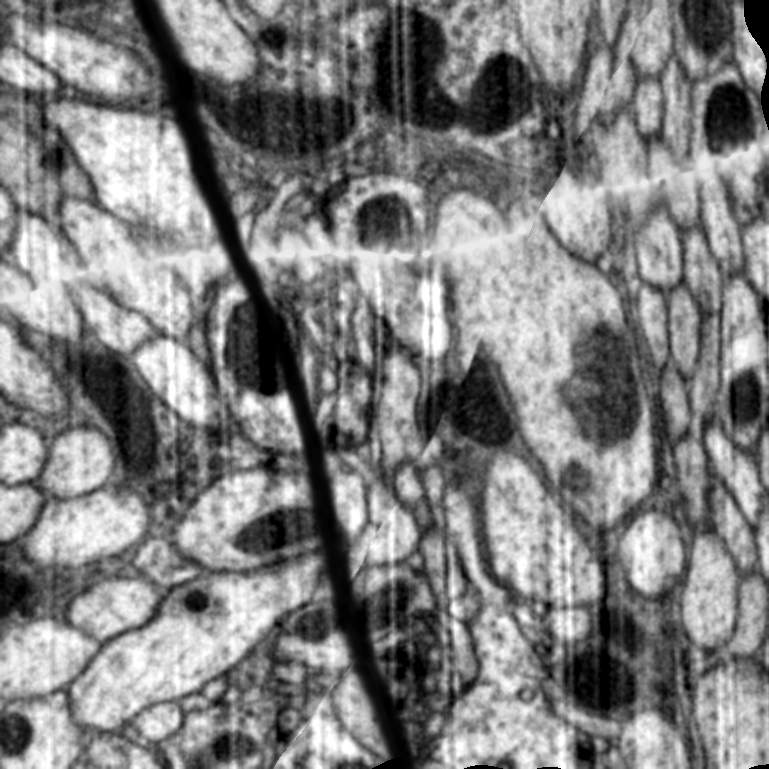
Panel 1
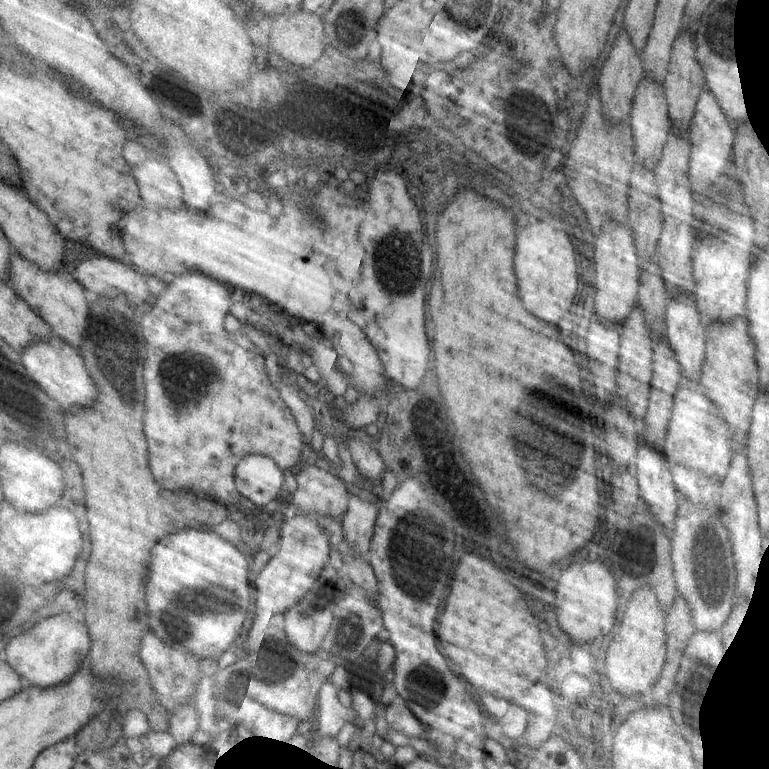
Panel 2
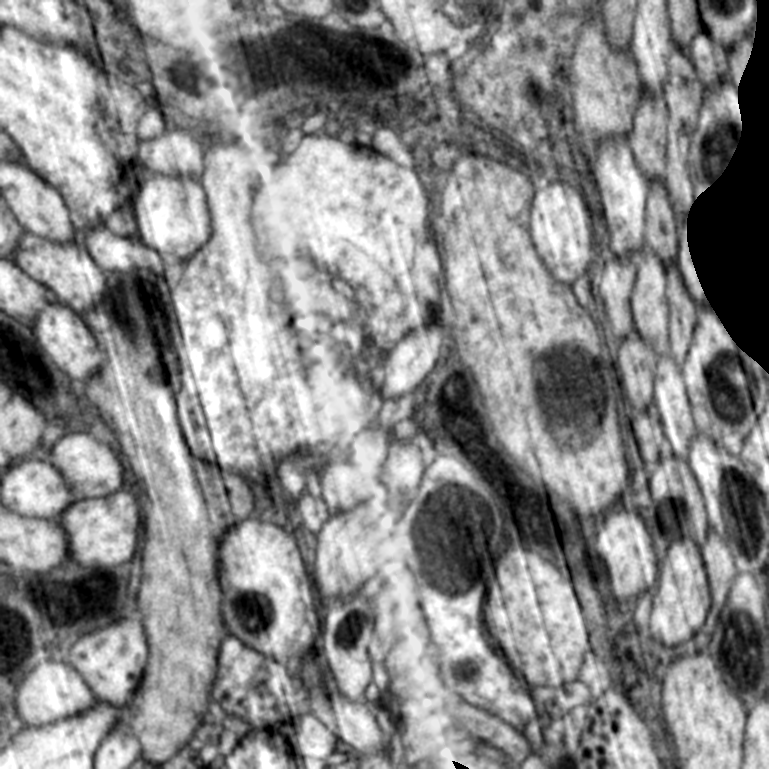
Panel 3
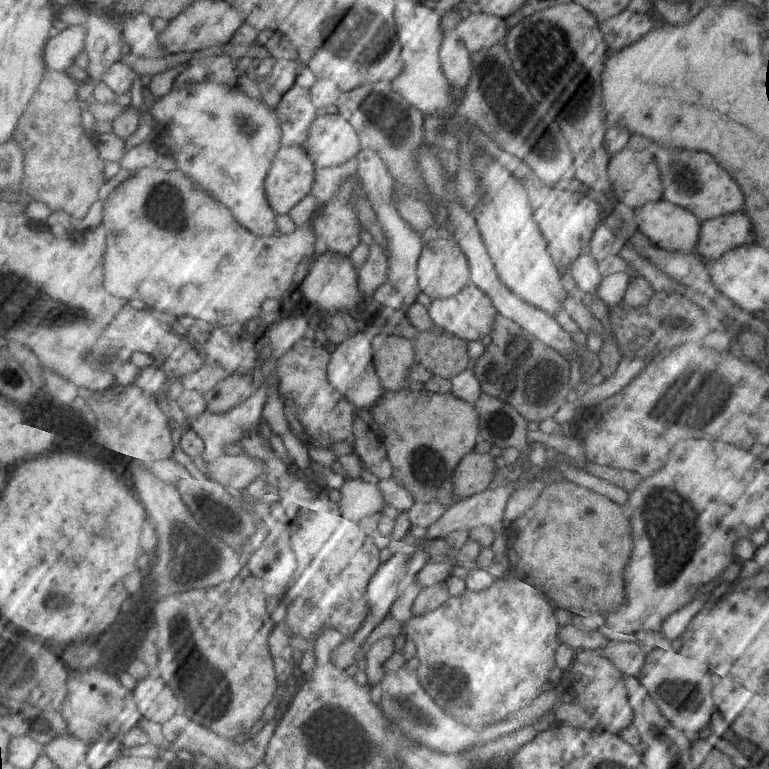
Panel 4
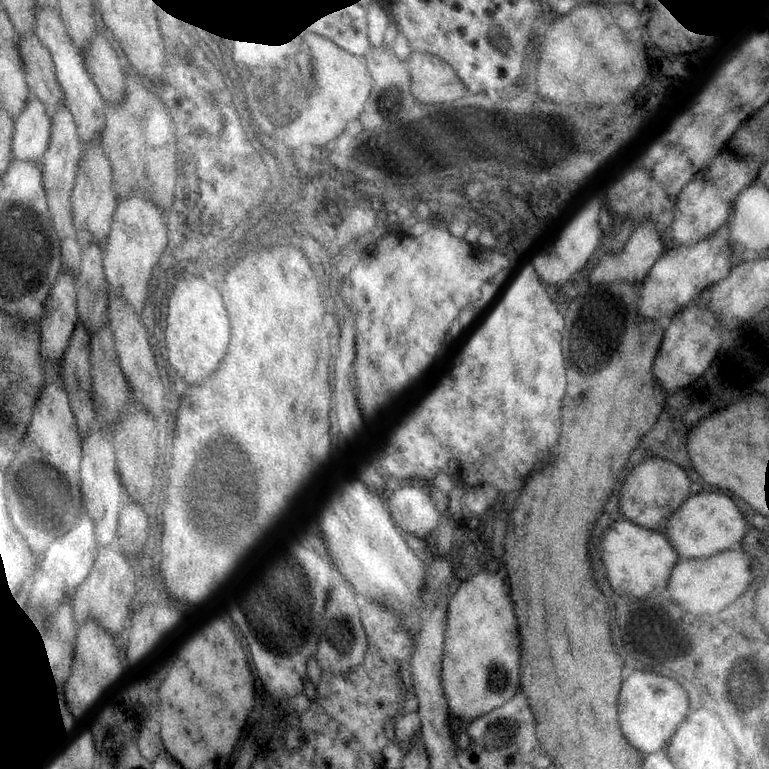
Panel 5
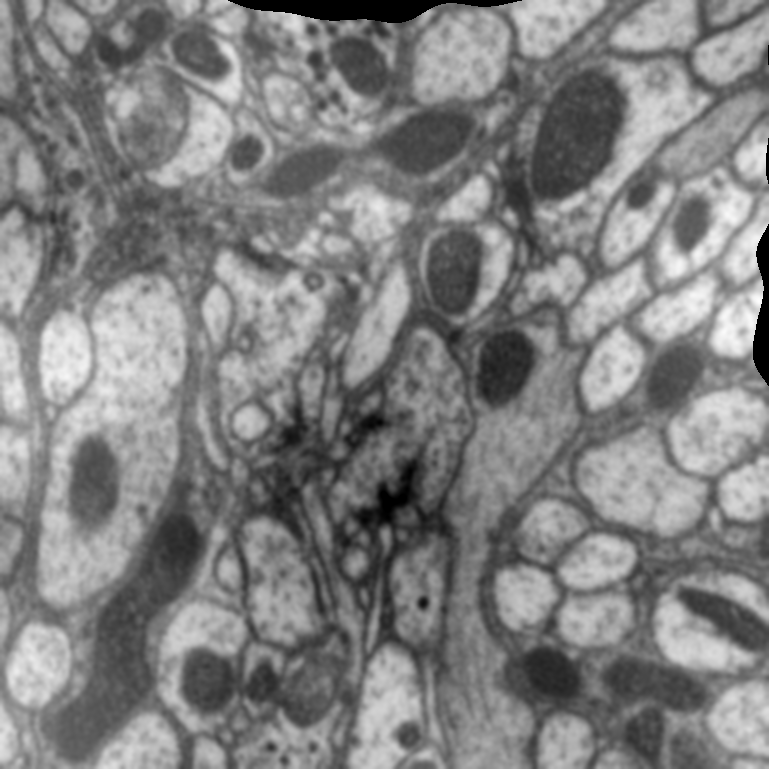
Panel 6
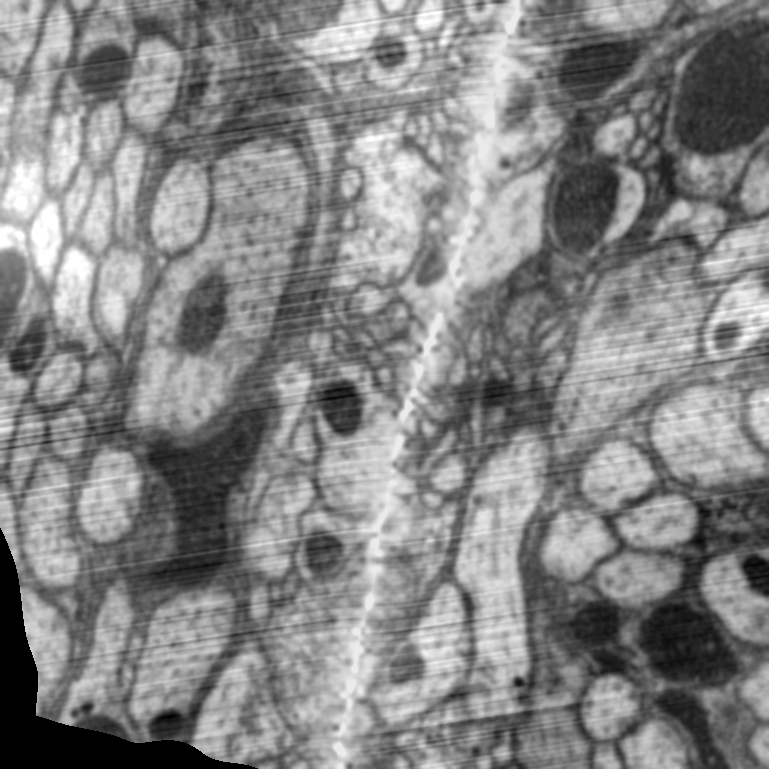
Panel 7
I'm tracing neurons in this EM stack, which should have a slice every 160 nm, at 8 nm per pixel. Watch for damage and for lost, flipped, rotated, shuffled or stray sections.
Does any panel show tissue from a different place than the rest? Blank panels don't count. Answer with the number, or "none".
4

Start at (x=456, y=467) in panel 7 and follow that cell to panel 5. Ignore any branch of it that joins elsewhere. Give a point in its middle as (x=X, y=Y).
(x=415, y=511)

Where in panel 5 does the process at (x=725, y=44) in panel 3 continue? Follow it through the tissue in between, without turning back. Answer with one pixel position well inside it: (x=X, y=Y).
(x=0, y=71)

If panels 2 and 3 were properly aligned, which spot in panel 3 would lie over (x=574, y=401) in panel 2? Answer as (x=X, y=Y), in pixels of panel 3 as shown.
(x=597, y=375)

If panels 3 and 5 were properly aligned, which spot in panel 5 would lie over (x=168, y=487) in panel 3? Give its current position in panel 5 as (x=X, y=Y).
(x=583, y=523)

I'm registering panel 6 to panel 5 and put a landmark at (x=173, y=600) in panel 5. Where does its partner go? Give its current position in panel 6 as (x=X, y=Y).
(x=51, y=634)

